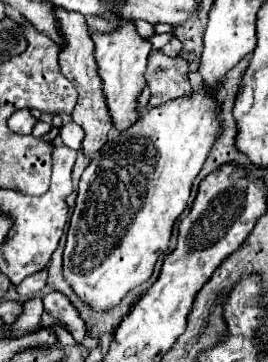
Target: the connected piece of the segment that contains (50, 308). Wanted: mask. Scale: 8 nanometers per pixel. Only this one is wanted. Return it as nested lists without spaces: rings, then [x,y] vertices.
[[[50,292],[50,294],[46,294],[44,296],[44,310],[48,314],[52,314],[56,320],[64,322],[78,342],[84,340],[84,336],[86,336],[86,324],[80,318],[78,310],[72,306],[72,302],[62,292]]]

